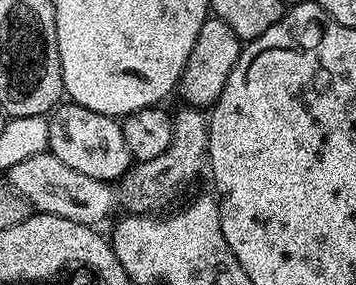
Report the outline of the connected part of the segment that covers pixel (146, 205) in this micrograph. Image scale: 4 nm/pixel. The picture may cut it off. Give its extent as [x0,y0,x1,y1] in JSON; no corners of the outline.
[119,106,209,215]

